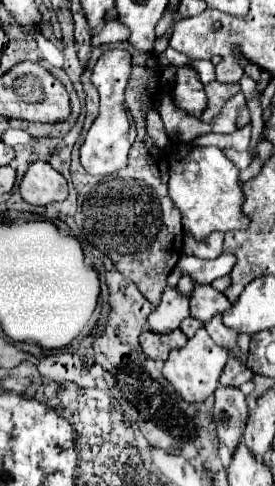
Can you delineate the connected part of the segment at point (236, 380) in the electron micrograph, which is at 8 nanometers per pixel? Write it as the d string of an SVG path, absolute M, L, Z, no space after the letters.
M239 354L237 358L229 358L229 362L223 368L223 374L221 374L219 382L225 384L225 386L241 386L243 382L251 380L253 376L255 376L253 370L249 370L245 358Z

